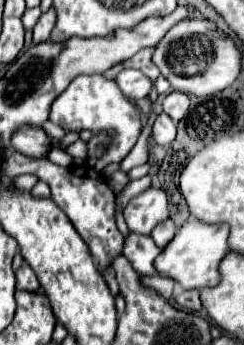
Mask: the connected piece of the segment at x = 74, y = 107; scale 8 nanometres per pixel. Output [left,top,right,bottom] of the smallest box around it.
[50,76,142,172]

